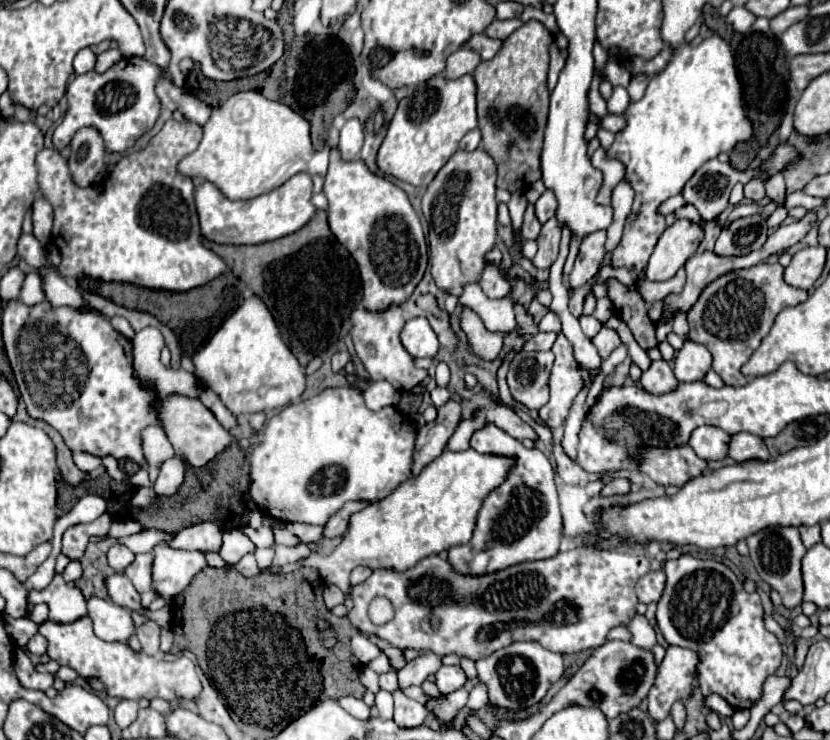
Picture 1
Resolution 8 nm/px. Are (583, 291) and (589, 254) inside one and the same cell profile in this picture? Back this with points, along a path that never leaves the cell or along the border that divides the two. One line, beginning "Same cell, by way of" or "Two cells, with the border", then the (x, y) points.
Two cells, with the border (569, 288), (580, 288), (580, 286), (583, 286), (585, 283), (588, 283), (588, 280), (591, 280), (598, 273)

